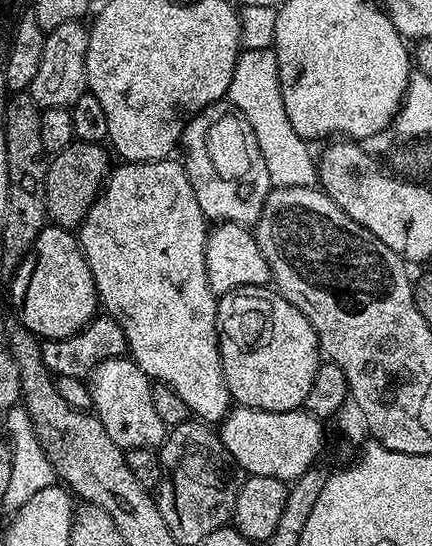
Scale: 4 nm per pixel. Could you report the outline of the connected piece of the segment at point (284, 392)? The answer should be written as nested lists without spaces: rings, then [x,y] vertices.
[[[247,285],[223,294],[218,301],[220,362],[233,402],[246,409],[265,409],[281,413],[303,406],[316,368],[322,364],[320,340],[306,315],[298,311],[275,288]]]

